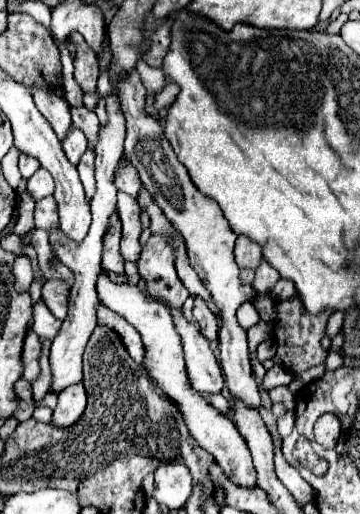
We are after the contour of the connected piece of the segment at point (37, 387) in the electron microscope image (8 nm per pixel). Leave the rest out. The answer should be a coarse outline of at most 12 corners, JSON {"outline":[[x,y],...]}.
{"outline":[[42,341],[40,375],[32,383],[32,401],[40,401],[50,387],[48,349],[50,341]]}

